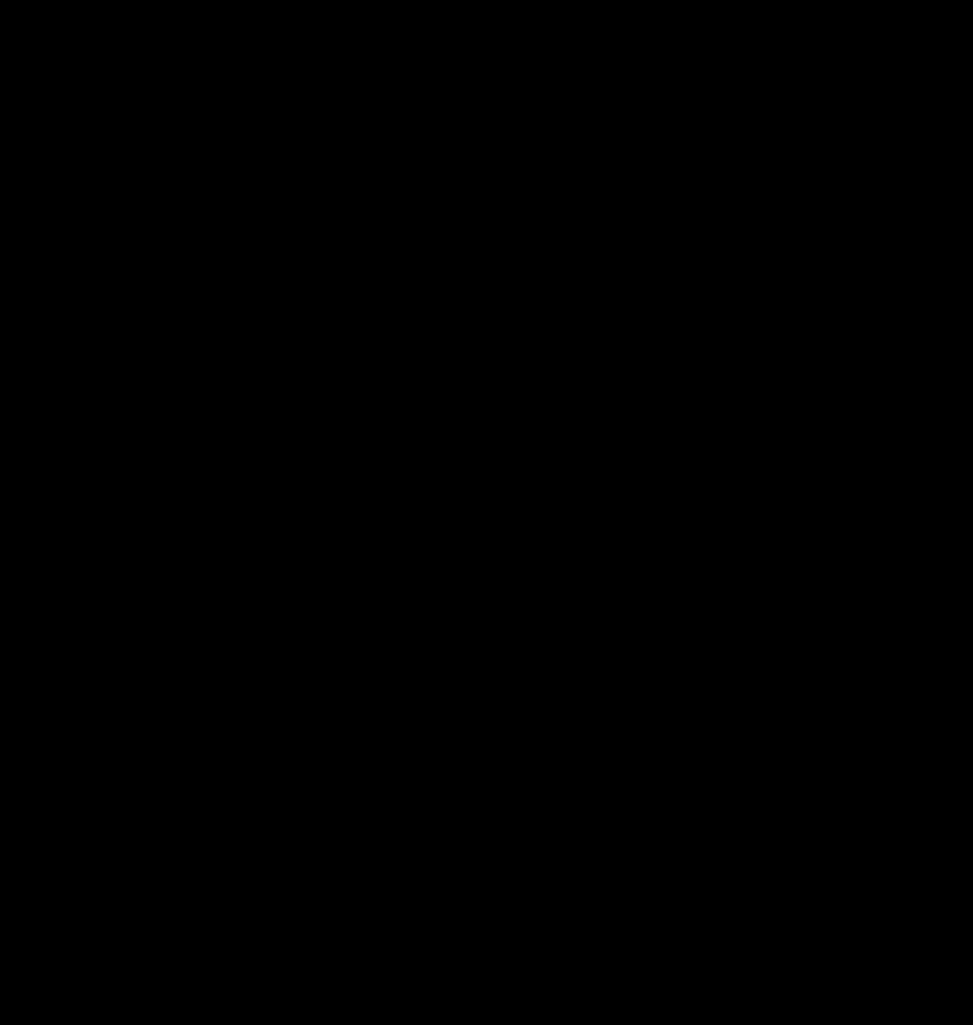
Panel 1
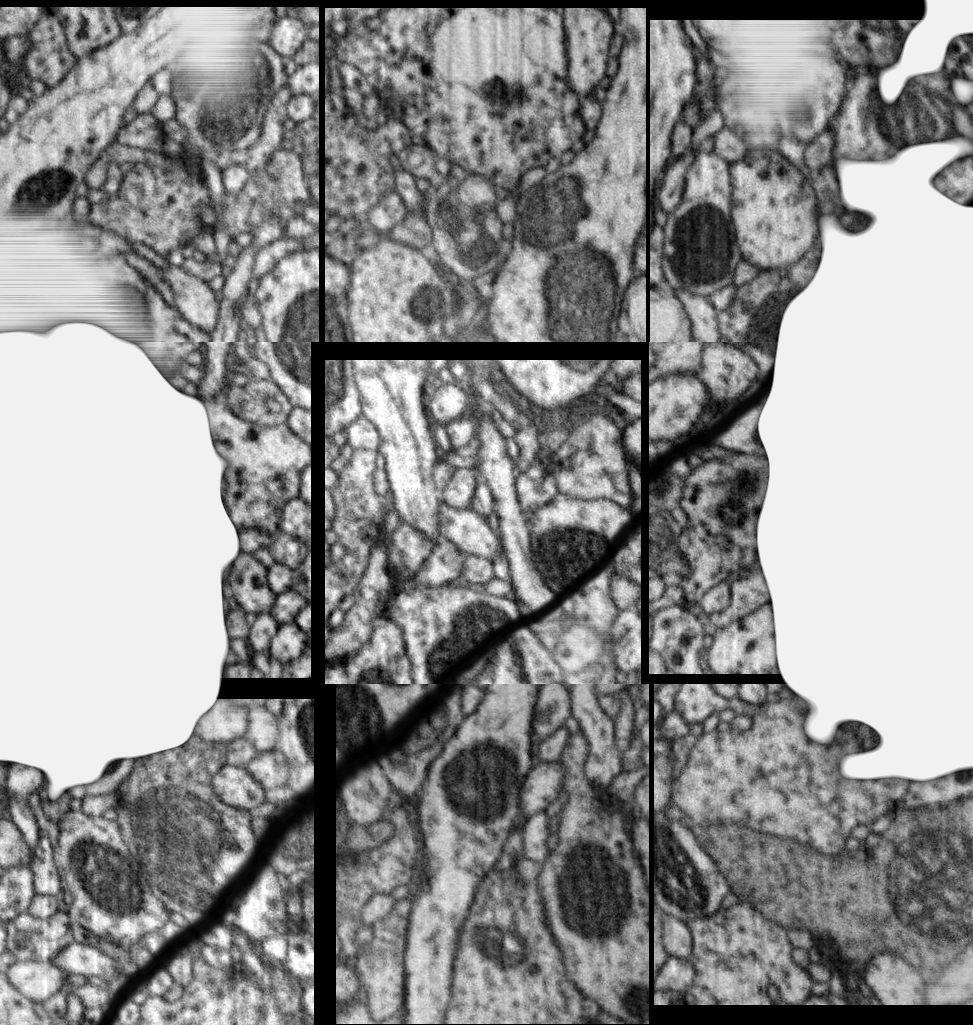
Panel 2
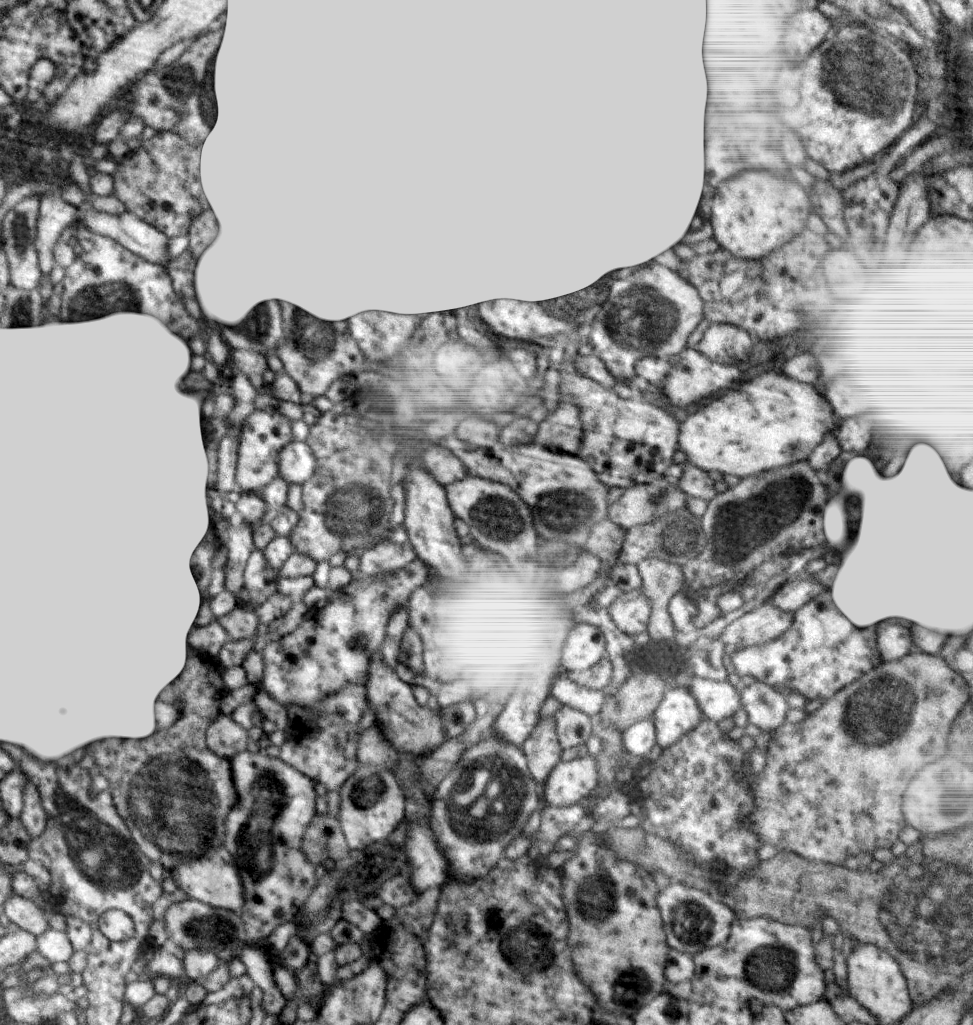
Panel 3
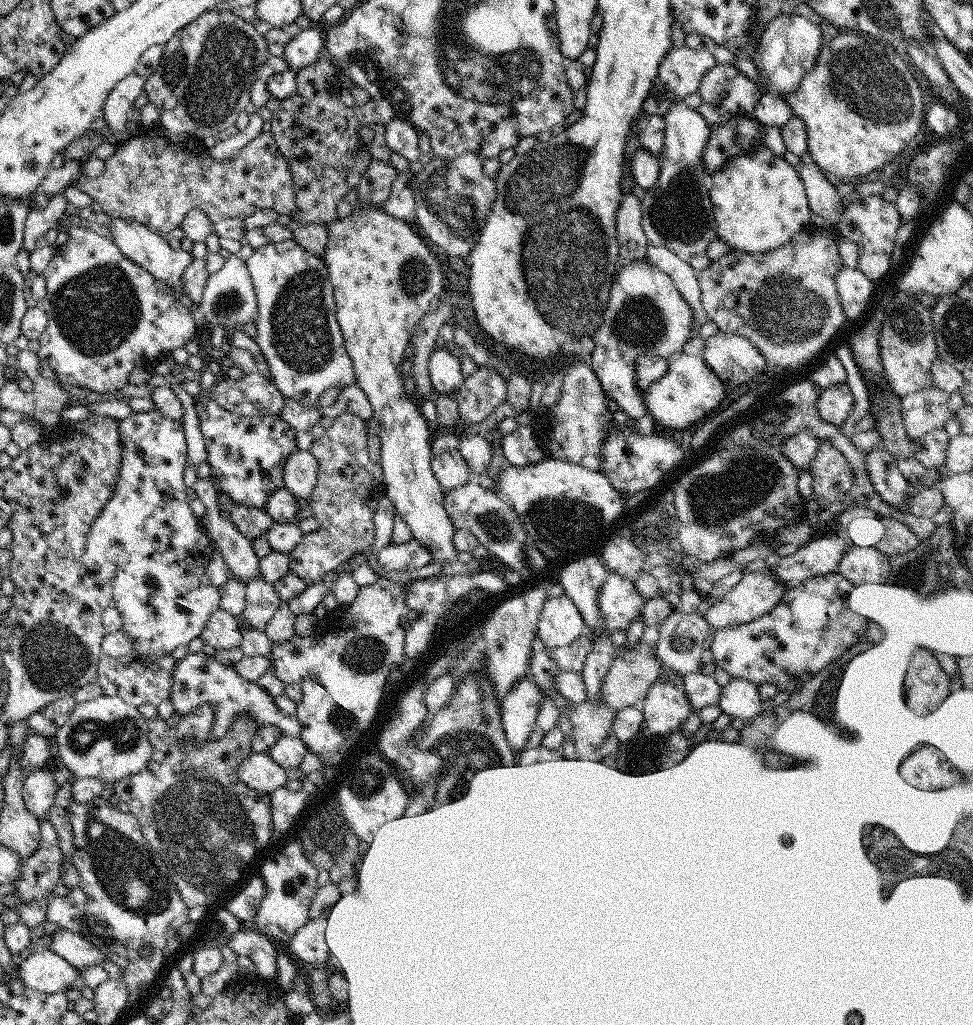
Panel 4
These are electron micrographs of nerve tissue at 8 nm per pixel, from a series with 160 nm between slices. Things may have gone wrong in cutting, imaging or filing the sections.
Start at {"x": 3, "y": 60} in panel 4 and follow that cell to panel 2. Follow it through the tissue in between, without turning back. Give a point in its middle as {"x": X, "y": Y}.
{"x": 49, "y": 60}

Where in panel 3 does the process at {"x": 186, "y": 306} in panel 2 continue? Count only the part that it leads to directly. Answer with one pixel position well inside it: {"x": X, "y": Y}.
{"x": 135, "y": 235}

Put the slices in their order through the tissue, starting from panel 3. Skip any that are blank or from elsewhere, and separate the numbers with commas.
3, 4, 2

